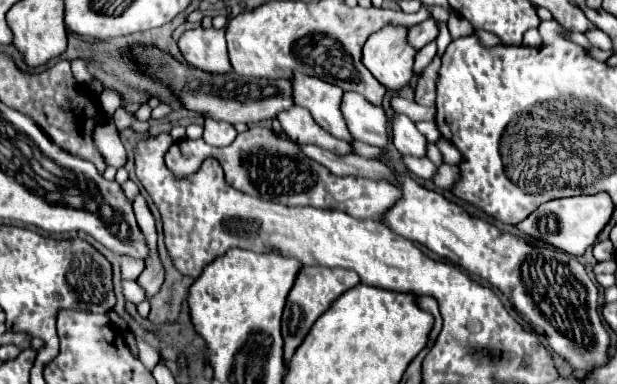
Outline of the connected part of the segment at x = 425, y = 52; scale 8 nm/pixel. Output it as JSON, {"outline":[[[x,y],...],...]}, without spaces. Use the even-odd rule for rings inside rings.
{"outline":[[[432,42],[432,44],[428,44],[428,46],[424,46],[418,54],[416,54],[416,62],[414,62],[414,74],[416,76],[420,76],[422,74],[422,70],[432,62],[432,58],[436,56],[436,42]]]}

